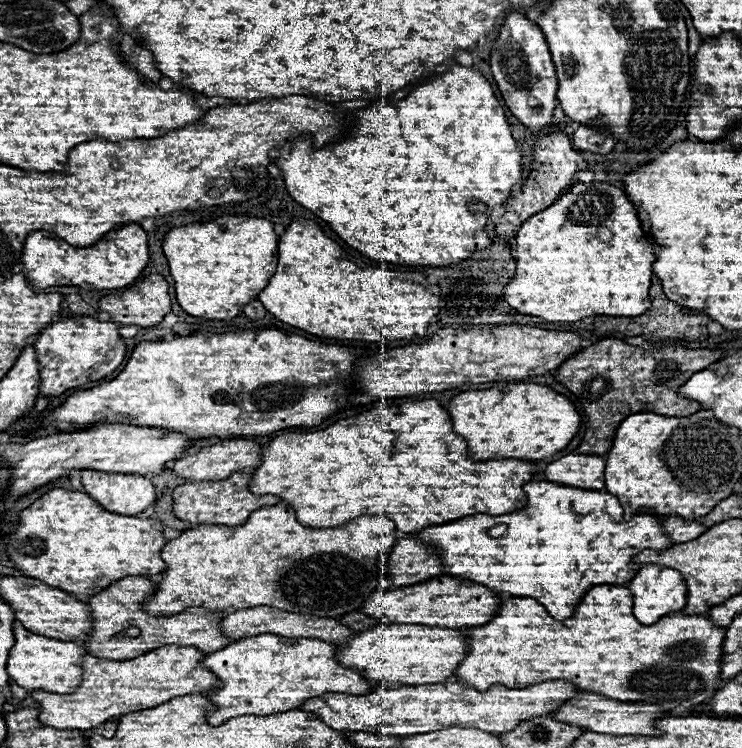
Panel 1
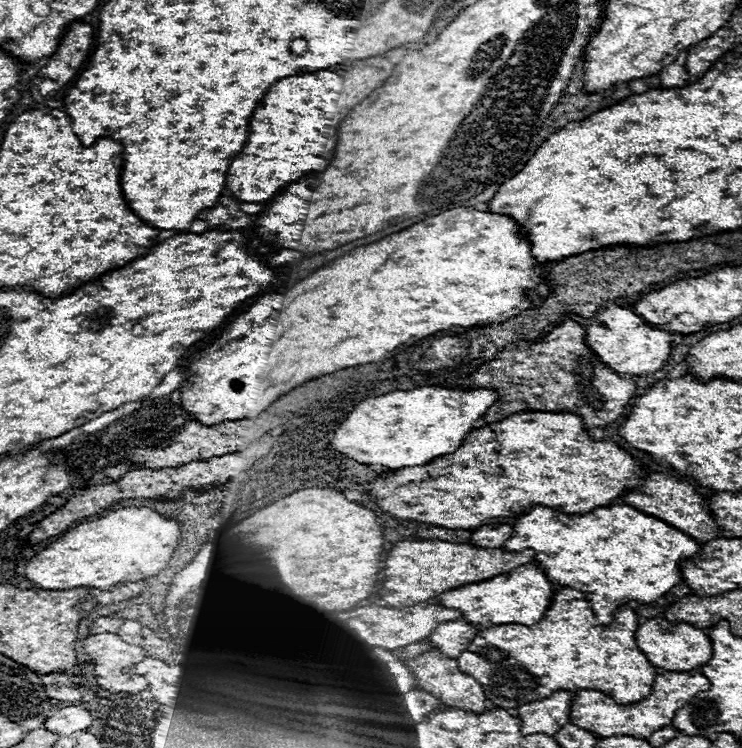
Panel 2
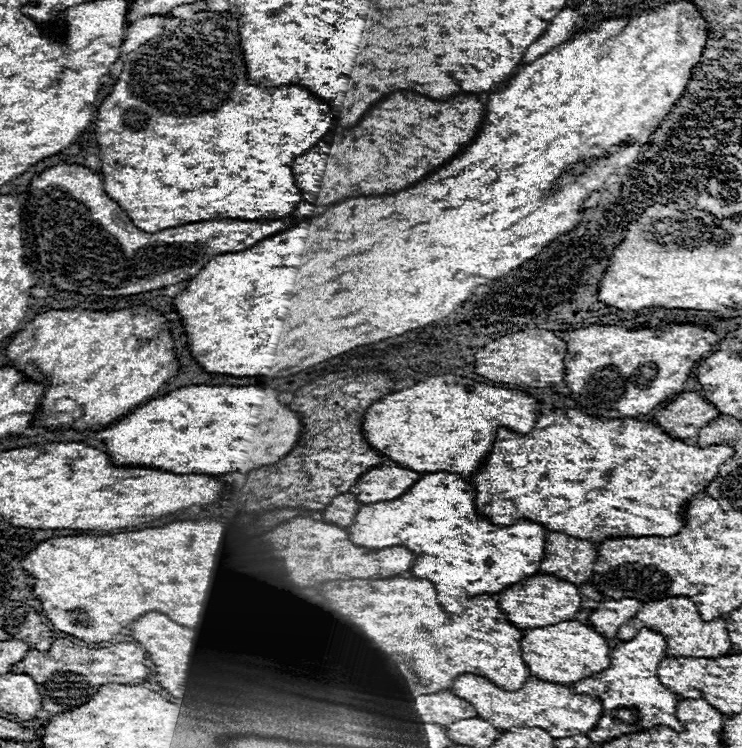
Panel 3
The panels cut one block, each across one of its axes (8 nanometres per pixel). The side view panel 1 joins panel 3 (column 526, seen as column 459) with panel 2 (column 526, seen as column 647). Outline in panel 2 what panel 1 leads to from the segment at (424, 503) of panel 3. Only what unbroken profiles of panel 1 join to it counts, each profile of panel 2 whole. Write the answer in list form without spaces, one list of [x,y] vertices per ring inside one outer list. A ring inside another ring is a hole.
[[[612,504],[612,506],[598,506],[592,512],[586,514],[562,514],[554,512],[552,508],[546,506],[536,506],[530,510],[526,516],[520,516],[514,524],[514,534],[510,540],[504,542],[502,550],[526,550],[532,548],[534,554],[534,564],[544,570],[546,578],[552,584],[558,586],[570,586],[578,592],[582,592],[594,610],[596,624],[610,624],[612,612],[632,600],[636,602],[654,602],[660,596],[664,596],[668,590],[672,590],[676,584],[682,582],[680,576],[680,562],[684,558],[696,556],[700,546],[698,542],[682,534],[680,530],[672,528],[670,524],[642,514],[626,504]]]

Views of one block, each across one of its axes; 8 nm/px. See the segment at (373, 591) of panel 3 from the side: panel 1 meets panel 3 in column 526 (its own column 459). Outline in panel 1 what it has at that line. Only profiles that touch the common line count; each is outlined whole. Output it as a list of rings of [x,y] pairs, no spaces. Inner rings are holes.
[[[596,586],[596,588],[590,588],[588,594],[582,596],[582,602],[576,606],[576,612],[572,618],[564,620],[564,622],[558,622],[554,620],[546,608],[542,604],[538,604],[536,600],[532,598],[506,598],[498,610],[498,614],[494,616],[494,620],[486,626],[478,626],[478,628],[472,628],[468,632],[468,642],[472,644],[468,654],[466,654],[466,660],[460,664],[458,672],[456,672],[456,678],[460,682],[468,682],[472,684],[474,688],[478,690],[488,690],[492,684],[506,684],[508,688],[526,688],[530,684],[540,684],[540,682],[546,682],[546,680],[566,680],[566,682],[572,682],[576,684],[578,688],[582,690],[588,690],[588,692],[596,692],[596,694],[602,694],[602,696],[610,696],[614,700],[622,700],[622,702],[642,702],[642,704],[658,704],[658,706],[670,706],[672,712],[676,712],[678,706],[682,708],[690,708],[690,706],[696,706],[696,704],[702,704],[706,700],[710,700],[714,696],[714,692],[718,692],[720,688],[724,688],[724,680],[720,676],[722,672],[722,644],[724,644],[724,634],[726,634],[726,628],[714,624],[710,620],[708,614],[700,614],[700,616],[686,616],[682,612],[674,612],[674,614],[668,614],[664,618],[660,618],[656,624],[652,626],[642,626],[634,614],[632,614],[632,604],[634,604],[634,598],[632,598],[632,592],[624,586]]]

